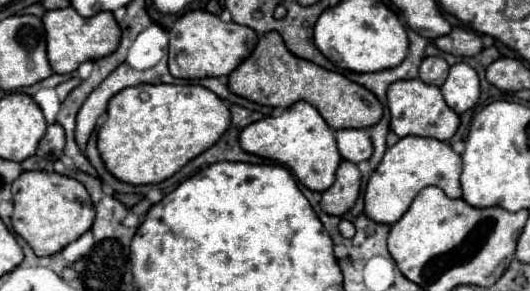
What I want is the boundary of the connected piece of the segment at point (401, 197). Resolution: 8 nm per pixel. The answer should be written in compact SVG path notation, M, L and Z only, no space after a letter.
M403 137L385 151L381 165L371 175L365 189L365 213L369 213L373 221L393 225L405 215L415 195L423 187L435 185L441 187L445 195L451 199L461 197L459 175L461 175L461 155L455 153L449 143L431 137Z

